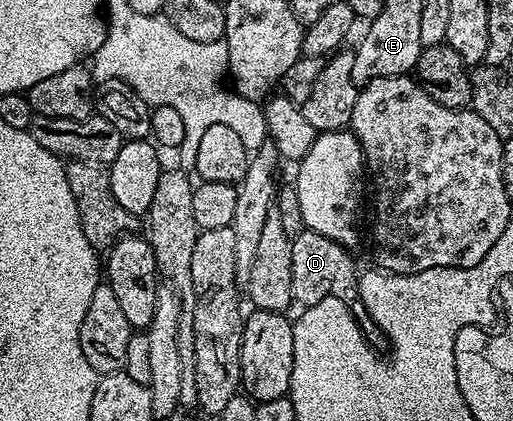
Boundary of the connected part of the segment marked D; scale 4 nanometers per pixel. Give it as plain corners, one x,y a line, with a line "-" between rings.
301,230
292,237
291,246
291,294
294,301
301,306
308,306
315,302
323,302
323,298
339,298
343,301
350,299
349,295
356,293
359,288
359,268
353,265
350,249
336,244
331,238
323,234
315,234
308,230

